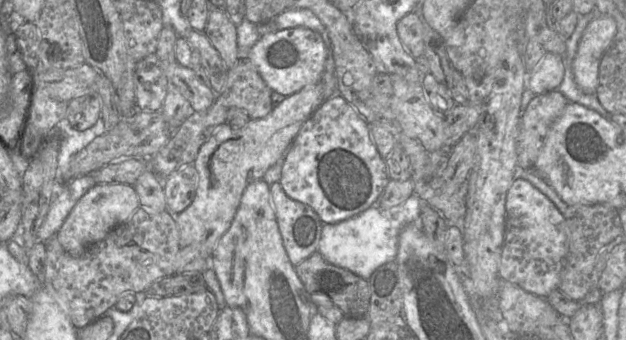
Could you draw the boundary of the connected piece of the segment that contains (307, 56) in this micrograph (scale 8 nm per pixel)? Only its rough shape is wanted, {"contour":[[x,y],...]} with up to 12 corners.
{"contour":[[265,33],[246,54],[284,96],[321,81],[322,36]]}

